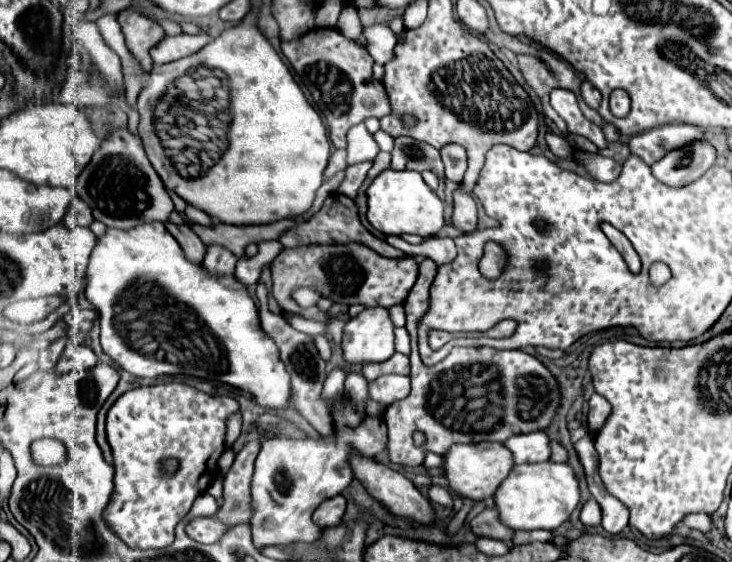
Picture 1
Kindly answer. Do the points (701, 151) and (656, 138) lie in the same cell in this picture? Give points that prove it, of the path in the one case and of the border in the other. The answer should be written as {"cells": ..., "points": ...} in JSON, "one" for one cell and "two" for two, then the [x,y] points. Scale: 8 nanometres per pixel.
{"cells":"two","points":[[651,166],[675,149],[680,149],[682,146],[692,146],[694,142],[707,139]]}

